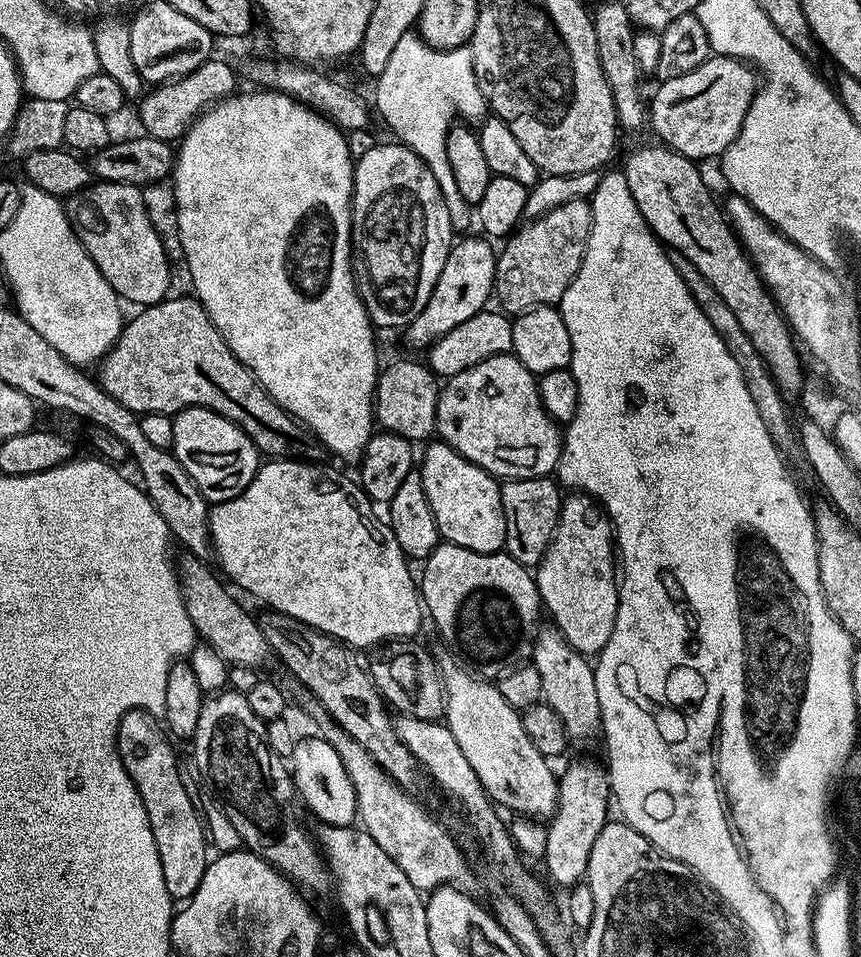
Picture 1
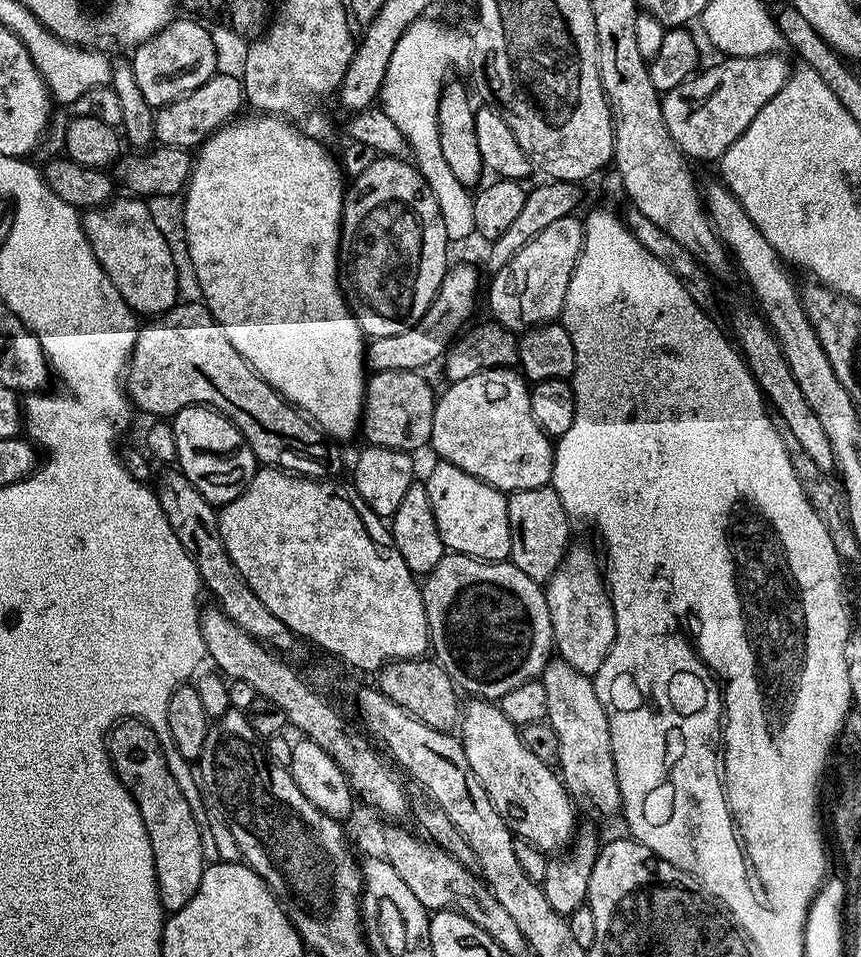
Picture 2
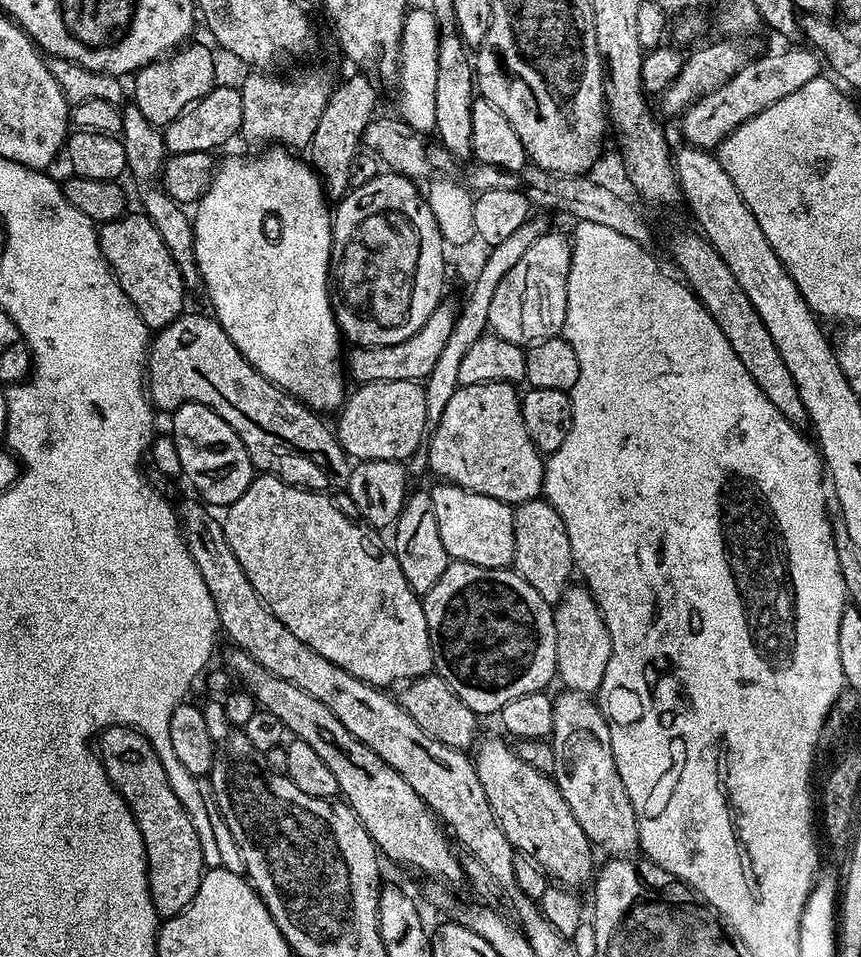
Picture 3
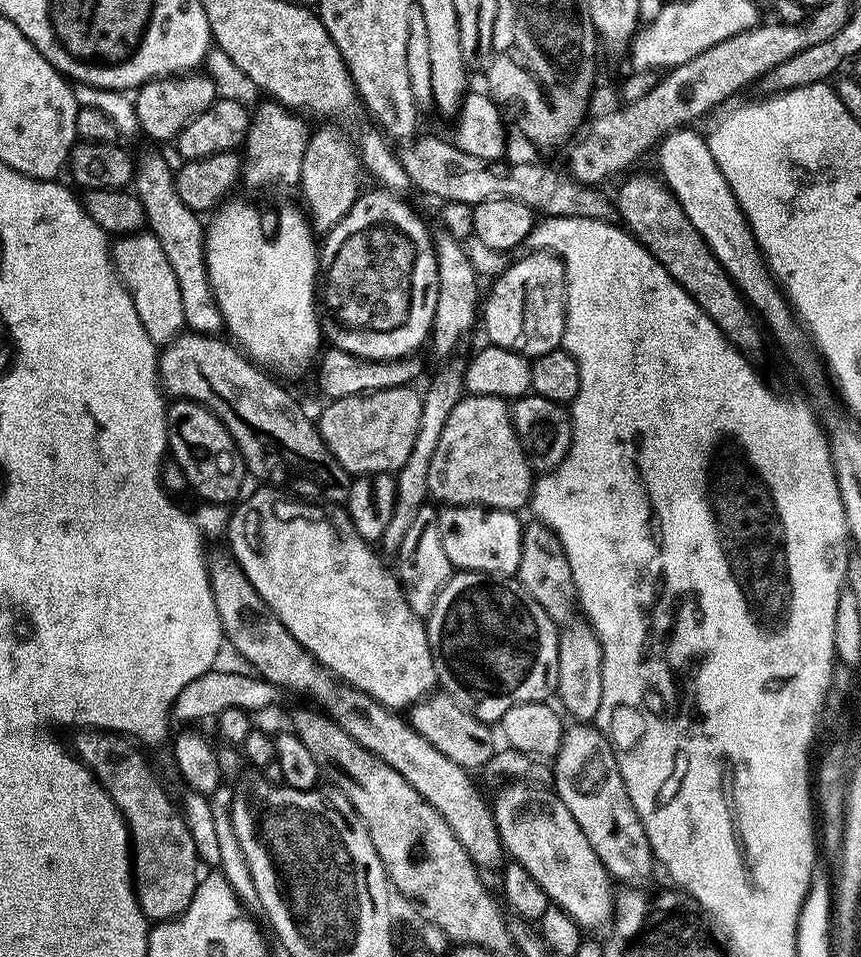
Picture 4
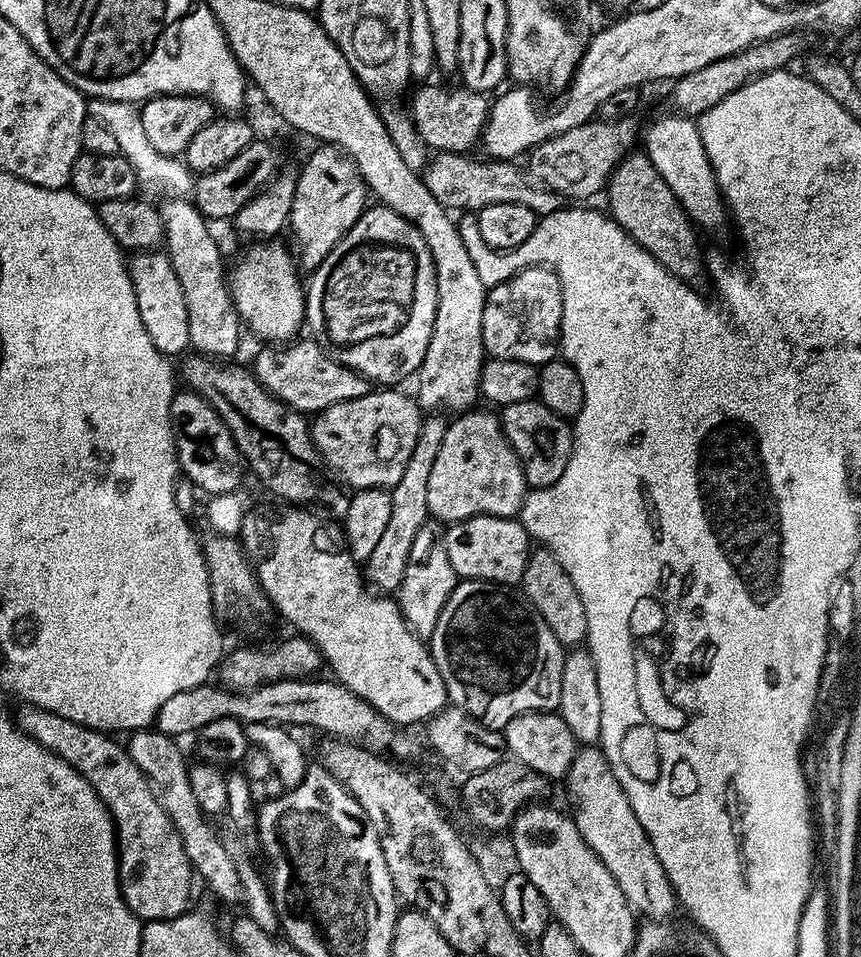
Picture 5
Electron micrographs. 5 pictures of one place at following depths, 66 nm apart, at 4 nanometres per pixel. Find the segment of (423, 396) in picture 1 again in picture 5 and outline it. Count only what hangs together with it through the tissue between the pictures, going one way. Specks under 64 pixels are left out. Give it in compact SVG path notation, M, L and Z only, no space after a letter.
M369 390L362 398L343 400L330 406L311 421L312 440L316 444L316 449L349 489L391 490L406 471L406 464L418 441L422 409L411 395L403 396L396 391L400 390Z

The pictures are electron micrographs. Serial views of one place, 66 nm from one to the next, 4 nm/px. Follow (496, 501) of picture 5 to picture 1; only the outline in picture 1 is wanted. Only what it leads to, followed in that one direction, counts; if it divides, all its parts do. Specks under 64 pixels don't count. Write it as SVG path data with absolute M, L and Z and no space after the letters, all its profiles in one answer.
M514 355L507 356L491 356L482 362L478 362L474 366L470 366L466 370L462 370L458 374L447 377L443 381L440 397L438 398L438 410L436 411L436 430L435 435L441 441L454 449L458 454L462 454L462 458L466 458L470 462L474 462L482 470L486 470L492 476L505 480L533 480L539 476L551 477L560 466L560 450L562 447L562 428L555 420L549 418L546 410L542 406L542 398L538 394L538 386L536 385L537 377L530 370L526 370L526 366L522 366L522 362Z

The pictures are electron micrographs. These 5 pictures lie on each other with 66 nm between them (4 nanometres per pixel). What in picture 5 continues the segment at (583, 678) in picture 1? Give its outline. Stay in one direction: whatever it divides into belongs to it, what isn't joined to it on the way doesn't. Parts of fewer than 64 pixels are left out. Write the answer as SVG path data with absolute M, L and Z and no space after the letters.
M596 746L581 747L572 760L566 783L568 800L572 803L570 815L576 822L576 829L590 850L602 858L606 870L614 874L614 882L618 882L622 894L626 894L628 905L641 917L648 916L644 918L649 921L667 921L667 916L678 908L676 891L603 751Z

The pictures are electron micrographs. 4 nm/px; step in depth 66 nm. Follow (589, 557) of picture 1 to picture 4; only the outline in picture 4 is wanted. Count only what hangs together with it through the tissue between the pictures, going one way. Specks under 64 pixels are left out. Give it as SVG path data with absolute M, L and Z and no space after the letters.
M576 618L563 625L559 629L560 641L558 642L558 658L554 669L554 684L556 692L560 695L559 707L572 715L571 719L576 722L592 722L599 717L600 707L602 706L602 646L596 632L591 624L583 619Z

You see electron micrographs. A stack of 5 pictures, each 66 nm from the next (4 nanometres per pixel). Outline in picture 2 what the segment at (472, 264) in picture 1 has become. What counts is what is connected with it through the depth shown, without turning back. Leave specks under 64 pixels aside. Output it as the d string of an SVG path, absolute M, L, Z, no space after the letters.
M453 263L442 278L426 314L410 330L395 336L386 334L369 339L366 344L366 364L372 372L382 370L428 370L432 363L439 361L452 347L454 341L465 331L468 319L476 308L476 295L482 292L480 276L472 264Z

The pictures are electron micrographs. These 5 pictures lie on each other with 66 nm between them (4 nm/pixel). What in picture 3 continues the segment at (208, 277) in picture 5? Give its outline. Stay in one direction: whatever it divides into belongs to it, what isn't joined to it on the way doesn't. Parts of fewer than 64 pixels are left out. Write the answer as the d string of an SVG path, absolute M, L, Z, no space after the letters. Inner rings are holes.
M128 102L122 108L122 130L120 131L120 141L126 150L127 171L132 172L132 176L140 184L148 184L140 192L140 204L143 215L150 218L150 222L162 234L162 242L166 242L166 250L176 263L176 269L182 274L185 285L192 286L197 283L198 273L196 270L196 255L194 254L194 230L189 213L176 201L170 198L168 191L157 181L161 179L164 171L164 161L168 159L170 153L164 145L164 133L157 125L151 124L138 110L138 106ZM156 180L156 184L154 183Z

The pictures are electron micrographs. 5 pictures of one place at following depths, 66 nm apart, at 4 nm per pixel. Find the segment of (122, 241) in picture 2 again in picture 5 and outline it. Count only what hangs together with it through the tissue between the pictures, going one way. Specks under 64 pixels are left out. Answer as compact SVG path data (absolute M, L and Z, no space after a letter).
M163 251L138 252L131 257L128 276L132 279L134 294L138 302L138 314L142 314L142 326L146 326L146 334L150 334L150 342L163 356L175 358L179 352L187 353L190 345L190 326L186 326L186 298L182 298L182 285L178 283L178 274L174 274L174 266L168 261Z

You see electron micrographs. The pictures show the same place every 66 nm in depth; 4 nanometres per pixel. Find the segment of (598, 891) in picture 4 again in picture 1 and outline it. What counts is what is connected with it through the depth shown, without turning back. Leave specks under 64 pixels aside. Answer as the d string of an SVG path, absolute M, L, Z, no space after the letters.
M440 656L438 660L440 676L444 683L444 713L442 716L448 726L448 735L454 742L458 742L458 750L462 750L466 762L470 762L470 770L474 770L474 774L478 774L486 794L492 799L492 803L501 809L509 808L510 811L517 812L515 815L520 818L544 818L540 816L551 818L555 816L556 799L560 789L558 776L555 771L552 773L552 768L548 765L551 763L541 754L538 746L534 746L534 742L530 742L530 738L526 738L521 713L512 708L510 702L506 702L506 698L502 698L499 687L493 681L491 684L488 680L475 680L455 660L457 657L452 656Z

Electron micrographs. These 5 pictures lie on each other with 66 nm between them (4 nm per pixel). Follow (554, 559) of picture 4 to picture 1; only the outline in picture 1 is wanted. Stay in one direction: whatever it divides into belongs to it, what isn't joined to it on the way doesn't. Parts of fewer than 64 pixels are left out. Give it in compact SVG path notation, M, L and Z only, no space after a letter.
M546 476L533 480L505 480L500 484L500 497L502 510L506 514L506 542L503 551L525 566L539 565L550 546L560 517L562 492L557 481Z

